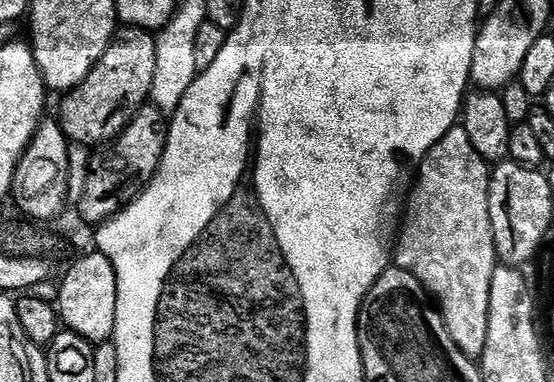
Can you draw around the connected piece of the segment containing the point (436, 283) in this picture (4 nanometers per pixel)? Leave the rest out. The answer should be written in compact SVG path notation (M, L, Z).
M454 126L427 152L415 176L416 185L409 196L407 193L406 207L402 212L404 225L398 228L400 241L394 244L395 267L405 268L414 274L414 278L418 278L424 291L438 305L446 330L458 350L467 356L479 358L484 355L488 333L490 282L498 266L494 234L490 226L490 164L479 156L466 130Z

